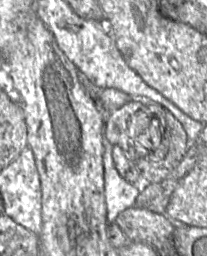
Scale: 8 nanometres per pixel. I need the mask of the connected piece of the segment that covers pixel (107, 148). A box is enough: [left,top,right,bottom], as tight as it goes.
[103,135,141,225]

